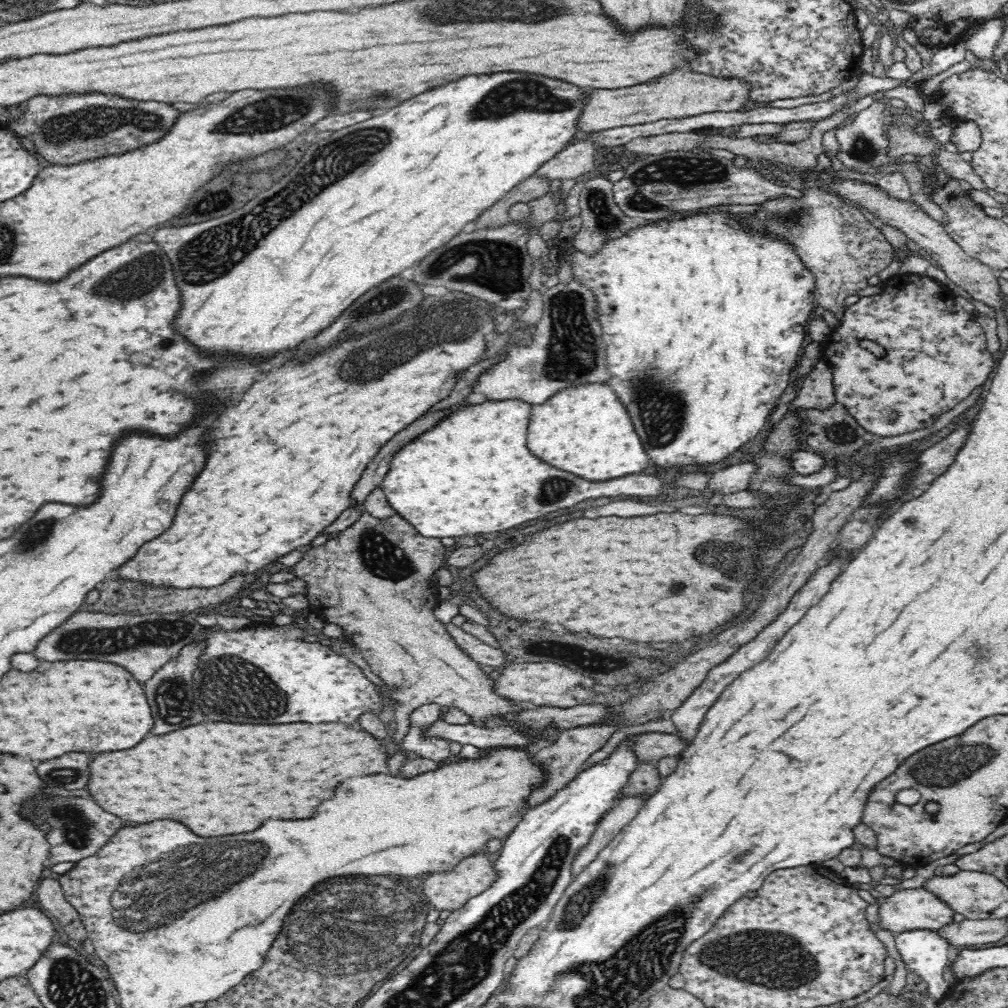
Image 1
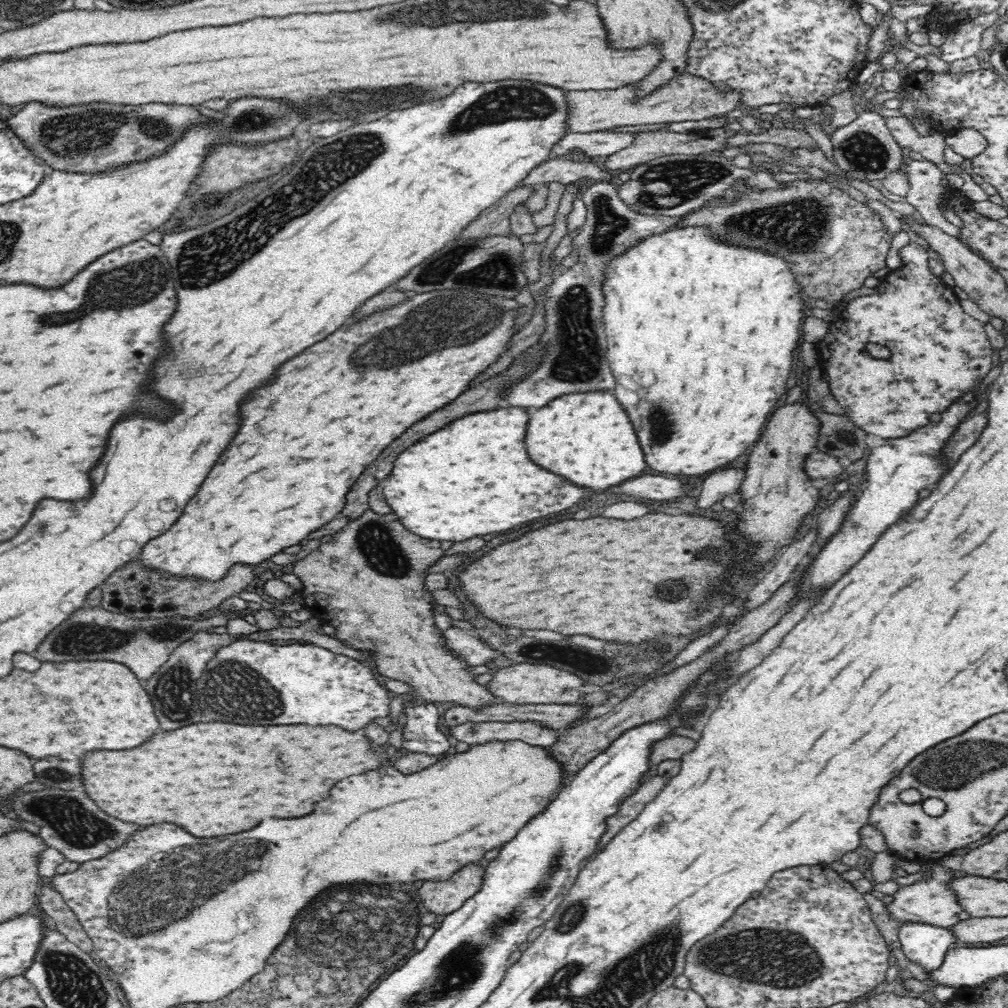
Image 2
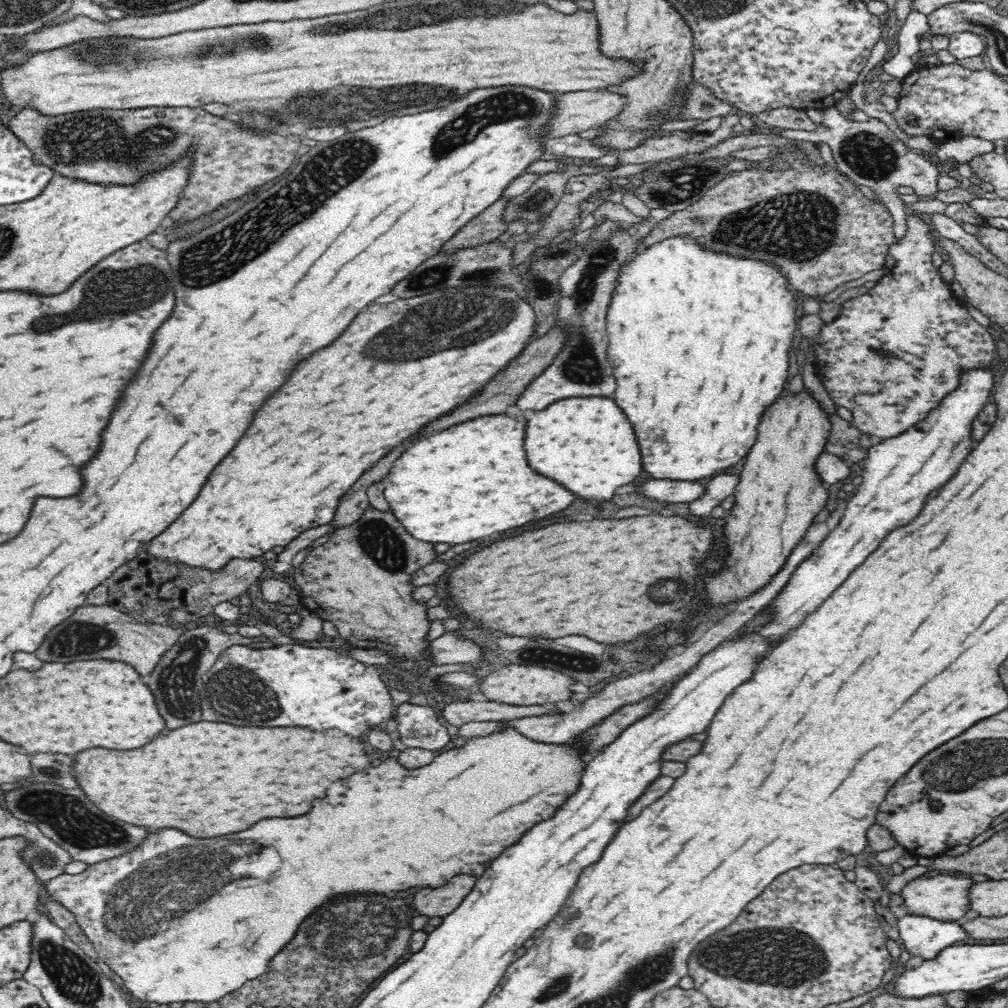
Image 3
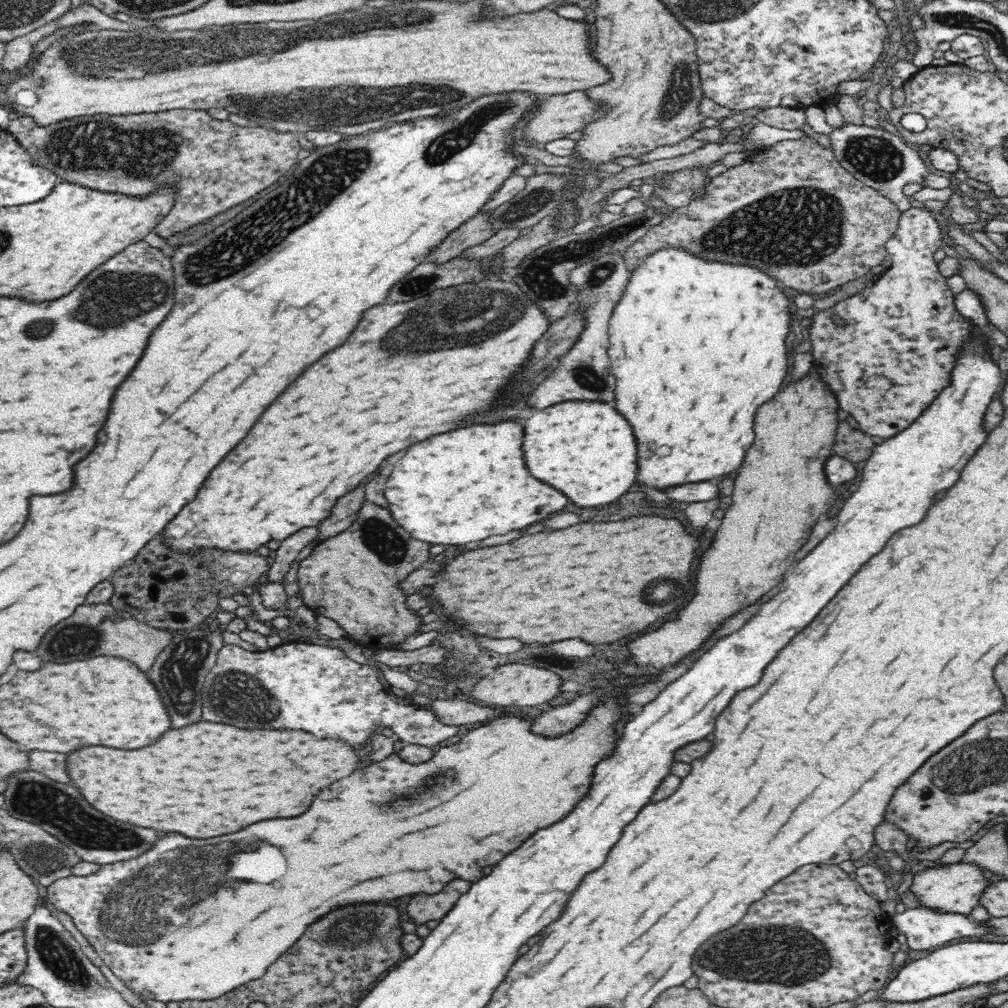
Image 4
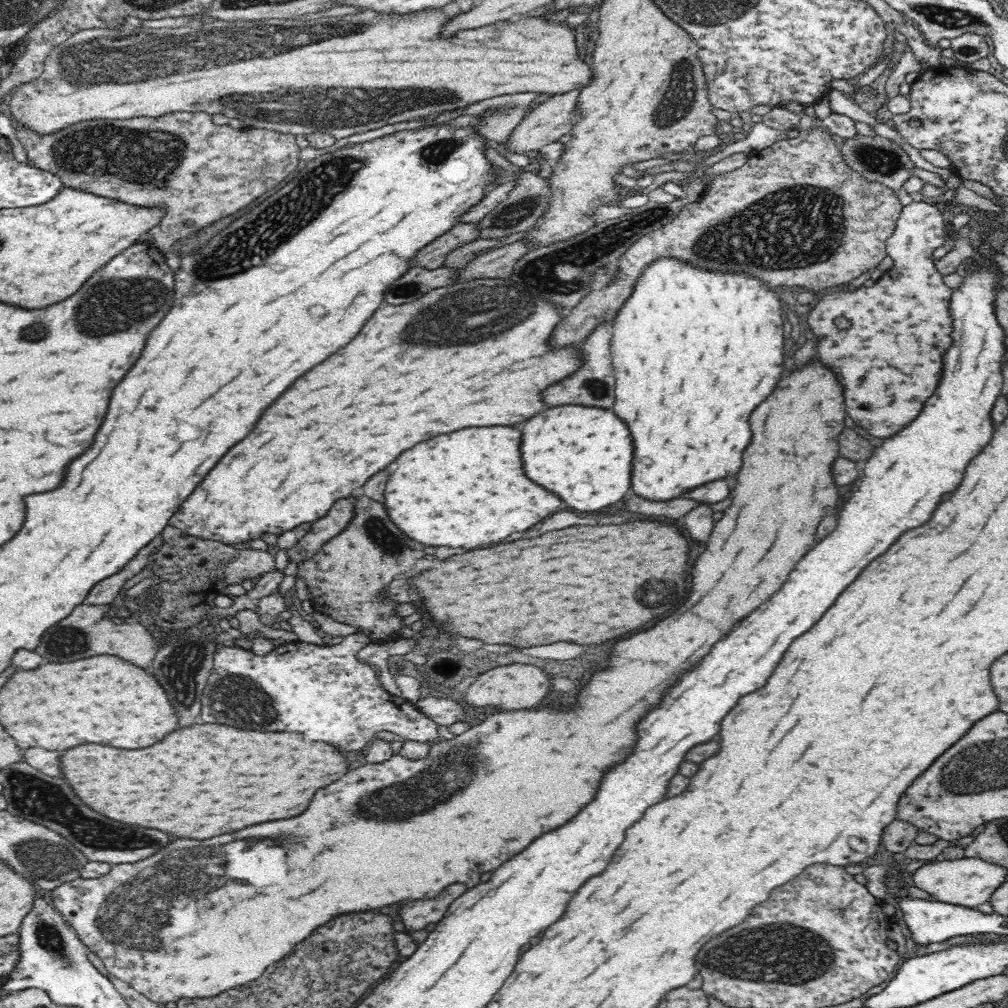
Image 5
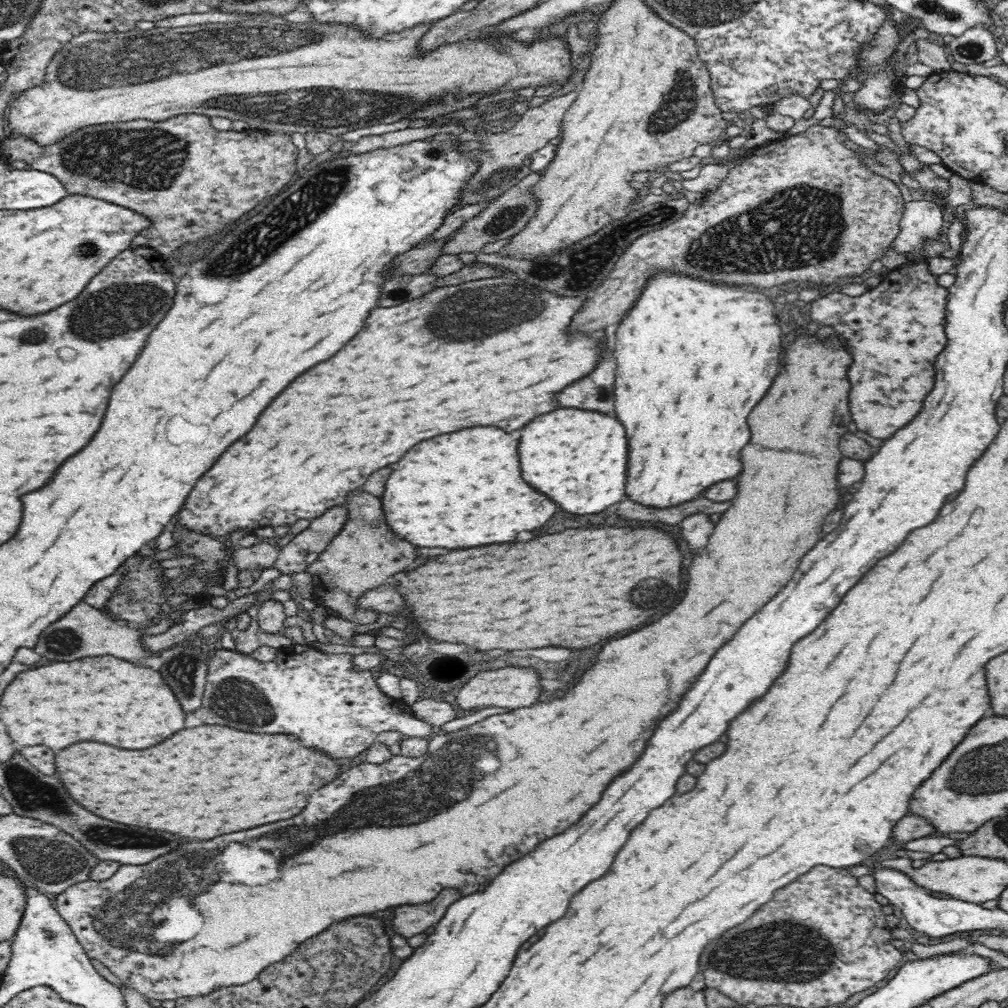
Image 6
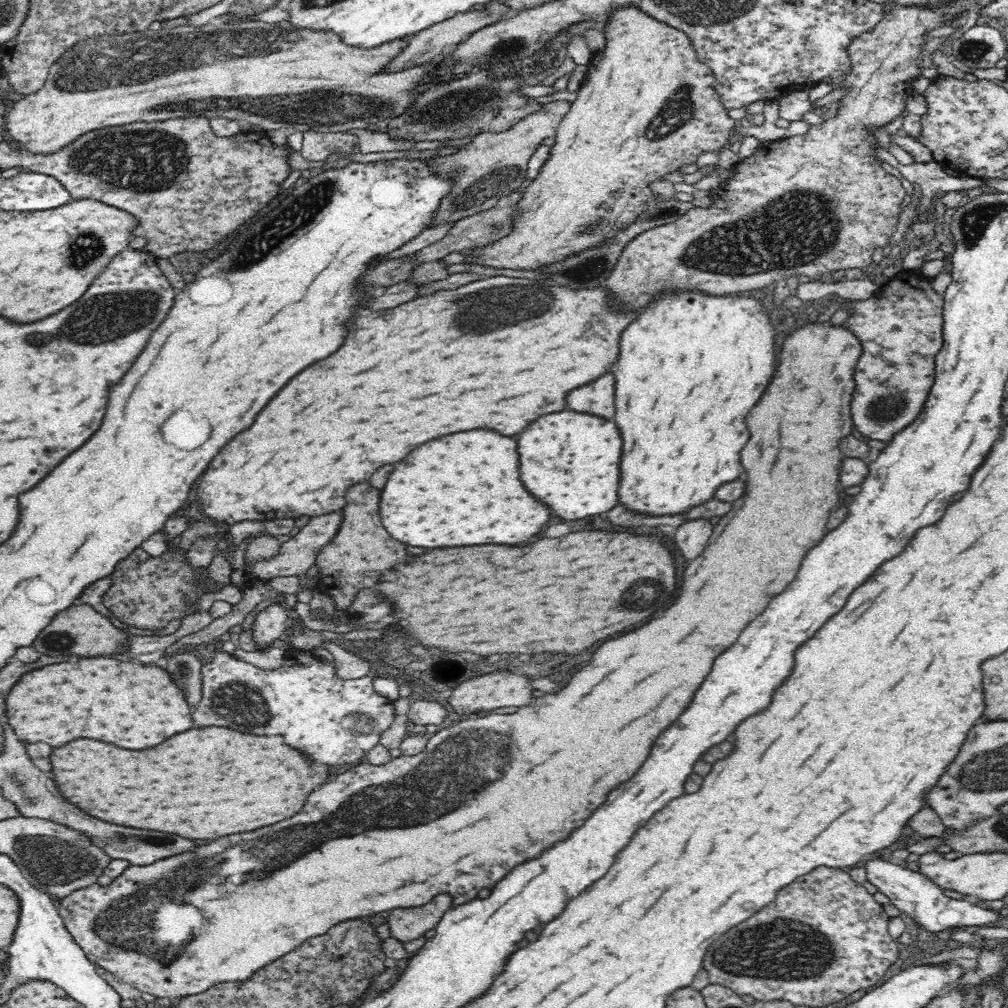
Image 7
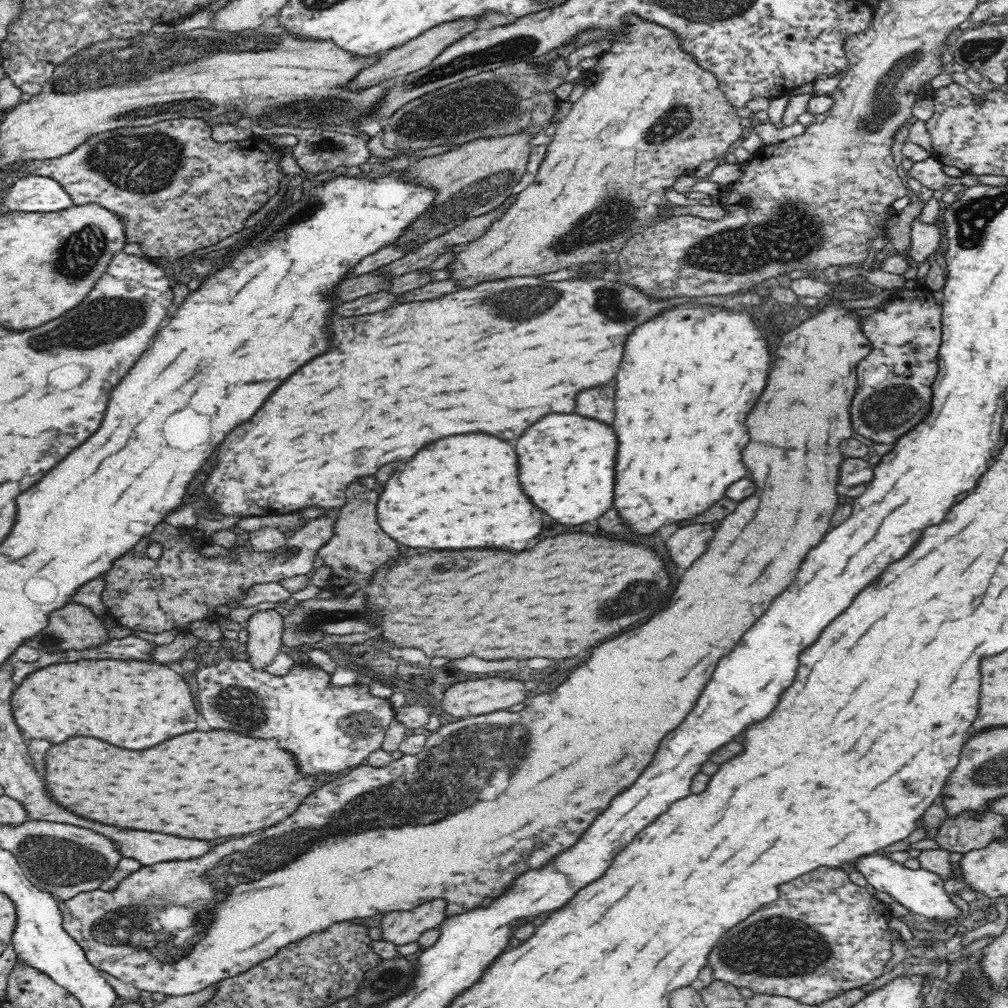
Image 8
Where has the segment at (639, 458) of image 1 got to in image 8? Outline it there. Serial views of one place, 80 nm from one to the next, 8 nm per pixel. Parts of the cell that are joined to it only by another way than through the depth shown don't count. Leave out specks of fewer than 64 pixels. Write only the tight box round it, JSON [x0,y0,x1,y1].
[516,414,616,524]

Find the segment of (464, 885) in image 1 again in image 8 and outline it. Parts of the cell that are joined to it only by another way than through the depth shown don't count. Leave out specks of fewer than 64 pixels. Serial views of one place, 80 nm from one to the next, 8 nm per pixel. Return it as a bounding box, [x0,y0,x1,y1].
[381,898,447,946]

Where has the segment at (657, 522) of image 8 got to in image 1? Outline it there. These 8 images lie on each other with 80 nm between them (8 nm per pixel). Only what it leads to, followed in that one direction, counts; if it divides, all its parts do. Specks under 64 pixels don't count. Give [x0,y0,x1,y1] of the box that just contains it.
[552,210,818,468]

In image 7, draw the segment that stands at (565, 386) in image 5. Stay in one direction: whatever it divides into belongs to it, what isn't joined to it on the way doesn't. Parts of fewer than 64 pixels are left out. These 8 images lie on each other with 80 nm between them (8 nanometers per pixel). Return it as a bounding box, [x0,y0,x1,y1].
[568,374,614,418]

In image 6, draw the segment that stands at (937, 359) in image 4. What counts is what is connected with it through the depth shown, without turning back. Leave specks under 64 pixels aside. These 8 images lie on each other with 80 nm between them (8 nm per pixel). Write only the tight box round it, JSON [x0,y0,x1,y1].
[810,198,949,441]

